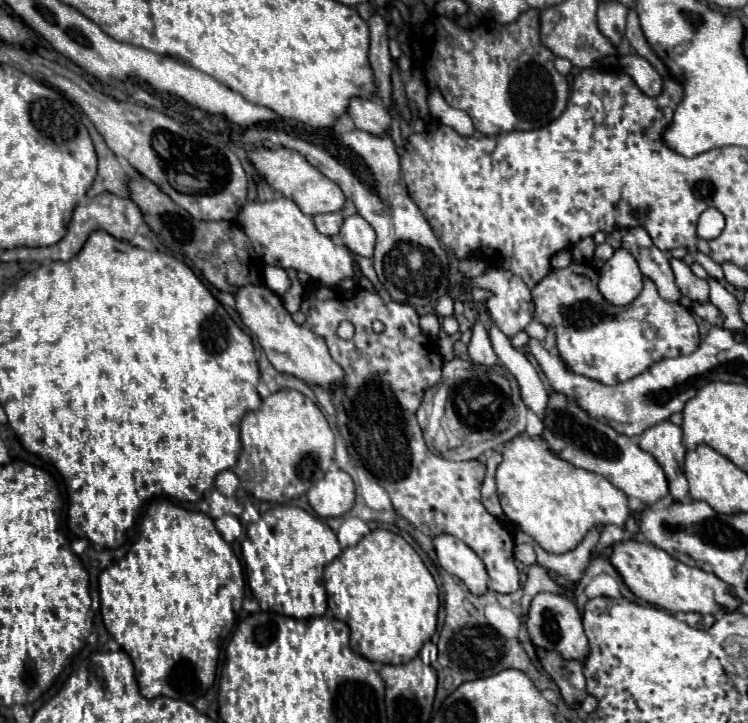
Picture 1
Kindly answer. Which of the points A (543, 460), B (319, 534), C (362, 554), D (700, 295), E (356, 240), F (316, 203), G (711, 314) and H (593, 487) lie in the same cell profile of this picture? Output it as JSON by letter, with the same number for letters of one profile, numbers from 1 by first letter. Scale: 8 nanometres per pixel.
{"A":1,"B":2,"C":3,"D":4,"E":5,"F":6,"G":7,"H":1}

